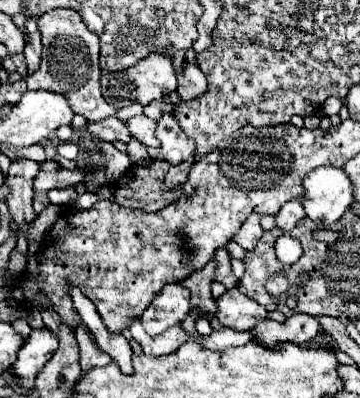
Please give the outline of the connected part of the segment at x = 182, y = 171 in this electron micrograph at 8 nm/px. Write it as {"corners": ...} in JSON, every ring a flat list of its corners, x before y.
{"corners":[[195,157,187,159,187,161,179,163,179,165,171,165,169,171,167,171,167,175,165,175,165,185,169,185,169,187,183,185,187,181,187,177,189,177,189,171,191,171,193,163,195,163]]}

